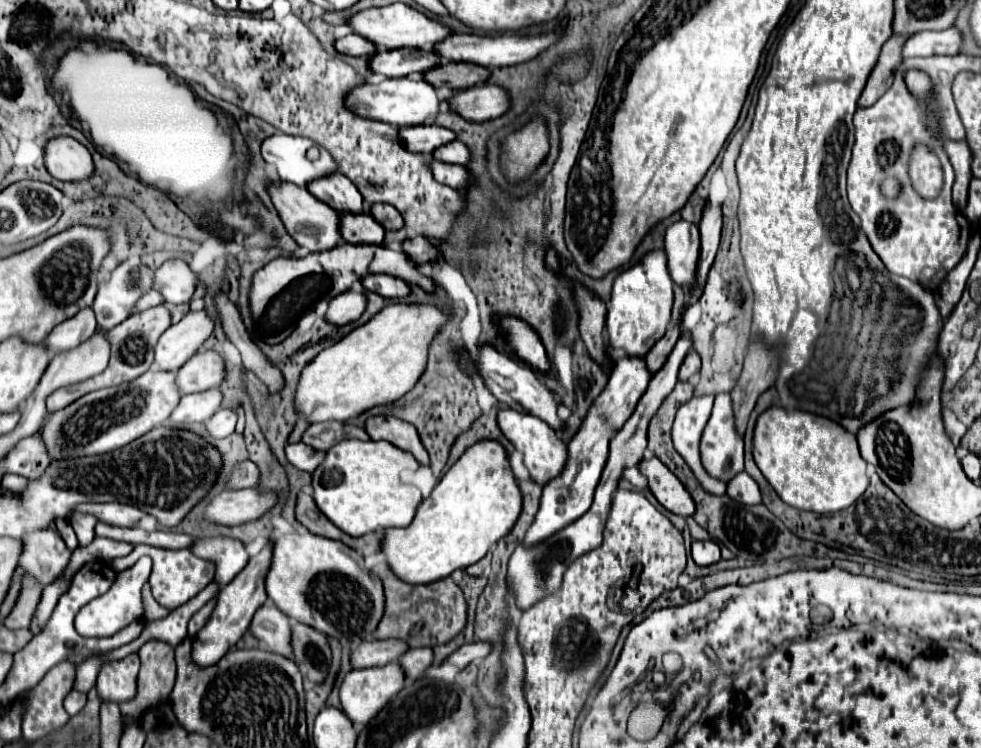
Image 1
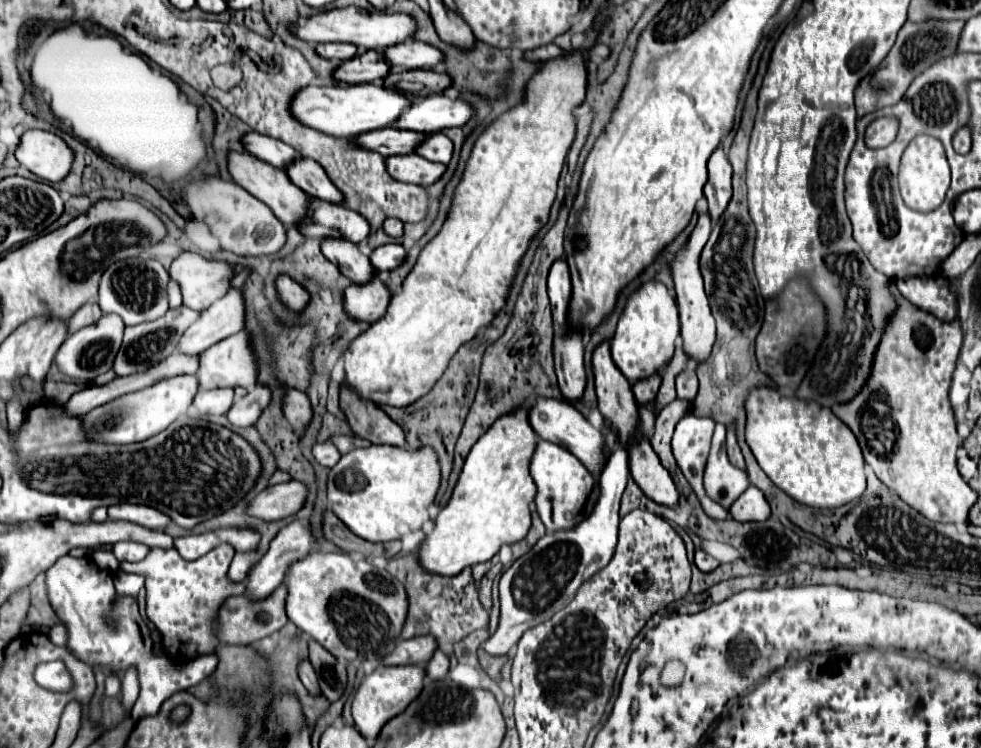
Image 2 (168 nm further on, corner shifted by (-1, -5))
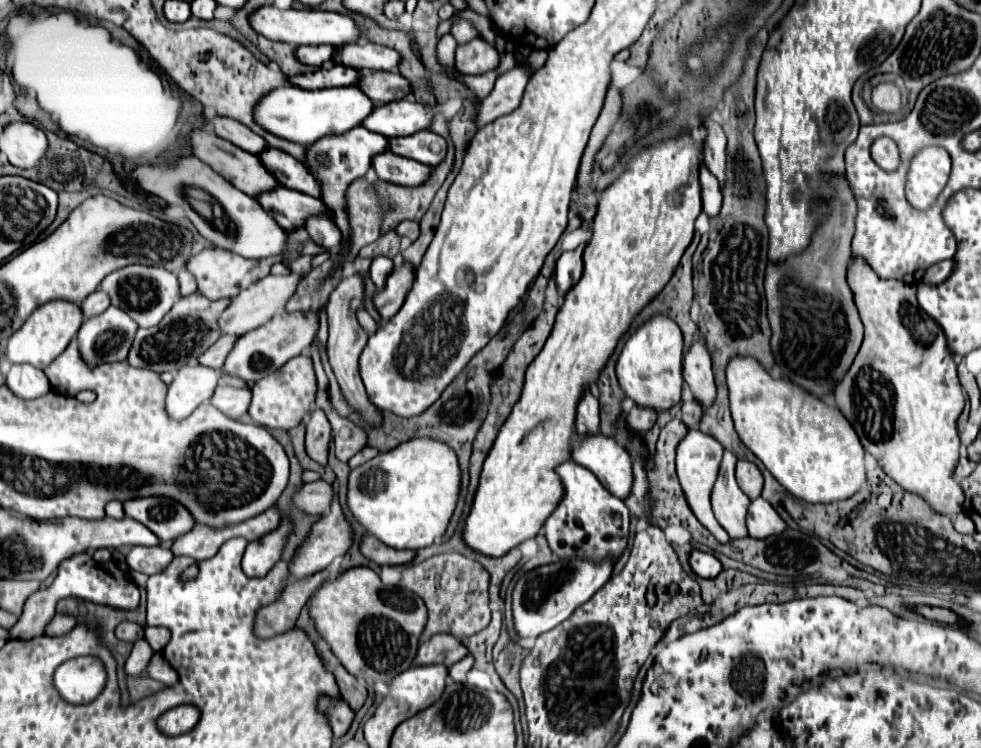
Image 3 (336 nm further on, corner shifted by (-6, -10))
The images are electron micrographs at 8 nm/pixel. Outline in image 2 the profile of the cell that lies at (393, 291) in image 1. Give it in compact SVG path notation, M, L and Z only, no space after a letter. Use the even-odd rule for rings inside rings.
M321 239L321 251L353 283L367 283L375 275L369 257L361 255L357 245L347 243L347 239Z

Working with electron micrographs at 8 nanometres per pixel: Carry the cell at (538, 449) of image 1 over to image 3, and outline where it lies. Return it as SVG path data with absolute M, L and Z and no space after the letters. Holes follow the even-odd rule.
M573 460L562 462L560 466L554 468L554 472L560 476L564 484L564 494L560 504L544 524L544 534L552 552L558 558L568 556L592 560L602 560L604 556L618 558L628 542L630 512L626 504L620 498L612 496L608 490L604 490L604 486L596 480L592 472L588 472L588 468L580 466Z

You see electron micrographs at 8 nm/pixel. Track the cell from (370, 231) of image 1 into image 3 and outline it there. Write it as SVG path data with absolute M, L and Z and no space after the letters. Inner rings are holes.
M284 186L272 192L272 196L264 196L260 204L266 212L272 212L272 218L288 232L302 228L312 216L324 216L334 220L332 210L320 198L312 198Z

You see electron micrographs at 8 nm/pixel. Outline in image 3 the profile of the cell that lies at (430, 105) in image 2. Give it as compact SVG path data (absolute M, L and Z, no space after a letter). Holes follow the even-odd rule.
M396 100L376 106L374 116L368 116L364 126L376 134L398 138L412 136L412 132L428 130L434 120L434 110L428 104Z

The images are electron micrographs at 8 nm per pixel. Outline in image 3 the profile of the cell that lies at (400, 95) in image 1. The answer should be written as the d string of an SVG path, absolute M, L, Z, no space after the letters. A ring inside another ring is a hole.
M284 86L264 96L264 100L256 106L256 116L258 116L256 120L260 120L260 124L264 124L268 132L280 138L310 146L324 136L338 136L352 128L362 126L362 122L374 112L374 108L376 104L358 86L323 90L304 90L298 86Z

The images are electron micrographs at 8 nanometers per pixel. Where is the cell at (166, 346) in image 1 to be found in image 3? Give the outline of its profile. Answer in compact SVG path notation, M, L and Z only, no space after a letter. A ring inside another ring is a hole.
M294 272L290 276L272 276L270 274L262 280L258 280L256 284L252 284L250 288L242 290L236 298L232 298L230 306L222 312L222 316L218 320L218 328L220 328L222 336L242 336L244 332L250 332L250 330L266 324L274 314L284 310L286 302L296 292L298 282L300 282L300 278Z

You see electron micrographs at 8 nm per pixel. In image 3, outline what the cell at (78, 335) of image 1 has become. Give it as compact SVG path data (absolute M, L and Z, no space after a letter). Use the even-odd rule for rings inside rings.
M96 290L96 292L92 292L92 296L88 296L88 298L82 302L80 308L82 308L84 320L90 320L90 318L98 316L100 312L104 312L108 306L110 306L108 296L104 296L104 292Z

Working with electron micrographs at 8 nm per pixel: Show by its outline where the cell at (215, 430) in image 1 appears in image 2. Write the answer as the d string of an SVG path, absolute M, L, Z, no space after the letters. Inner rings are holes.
M255 383L255 387L251 387L247 391L247 395L237 399L233 403L233 407L229 409L229 413L227 413L229 423L235 427L249 427L259 419L259 415L263 413L263 409L269 407L269 403L271 403L269 385Z

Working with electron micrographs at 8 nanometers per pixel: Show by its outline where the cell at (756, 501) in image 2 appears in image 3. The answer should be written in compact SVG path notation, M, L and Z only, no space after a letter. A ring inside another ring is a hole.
M756 498L750 502L746 528L752 538L764 538L764 536L780 534L786 528L786 522L776 514L776 510L764 498Z

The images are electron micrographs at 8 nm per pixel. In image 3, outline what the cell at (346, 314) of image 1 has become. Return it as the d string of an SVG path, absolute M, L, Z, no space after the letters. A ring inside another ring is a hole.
M400 264L388 276L386 286L374 294L374 298L372 298L374 306L376 306L376 310L384 322L388 322L398 312L398 308L402 306L402 302L408 294L408 288L412 284L412 276L414 276L412 266Z

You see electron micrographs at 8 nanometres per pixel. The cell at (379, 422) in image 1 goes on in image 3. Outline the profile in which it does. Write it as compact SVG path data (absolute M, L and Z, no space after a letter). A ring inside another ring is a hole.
M352 274L348 278L342 278L340 284L334 288L334 292L330 294L330 300L326 304L328 308L328 326L330 326L330 336L328 336L328 360L330 366L334 370L334 376L340 384L342 396L346 398L346 402L350 404L350 408L354 408L354 412L358 412L362 416L362 420L376 428L382 424L382 412L370 402L366 388L362 384L362 378L358 374L358 356L366 346L366 332L362 330L362 326L356 320L356 310L362 306L362 292L364 292L364 284L362 278L358 274Z

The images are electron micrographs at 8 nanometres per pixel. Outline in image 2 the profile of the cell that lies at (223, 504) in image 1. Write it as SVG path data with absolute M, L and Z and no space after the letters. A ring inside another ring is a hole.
M289 481L281 485L271 485L265 491L261 491L251 503L249 503L249 515L255 515L265 521L285 519L295 515L309 495L309 489L301 481Z

